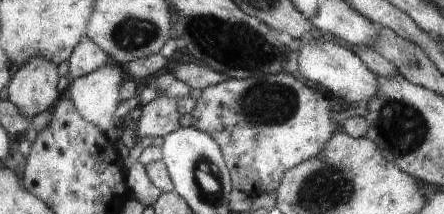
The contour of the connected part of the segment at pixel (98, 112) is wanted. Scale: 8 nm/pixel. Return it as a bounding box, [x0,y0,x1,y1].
[67,59,123,141]

